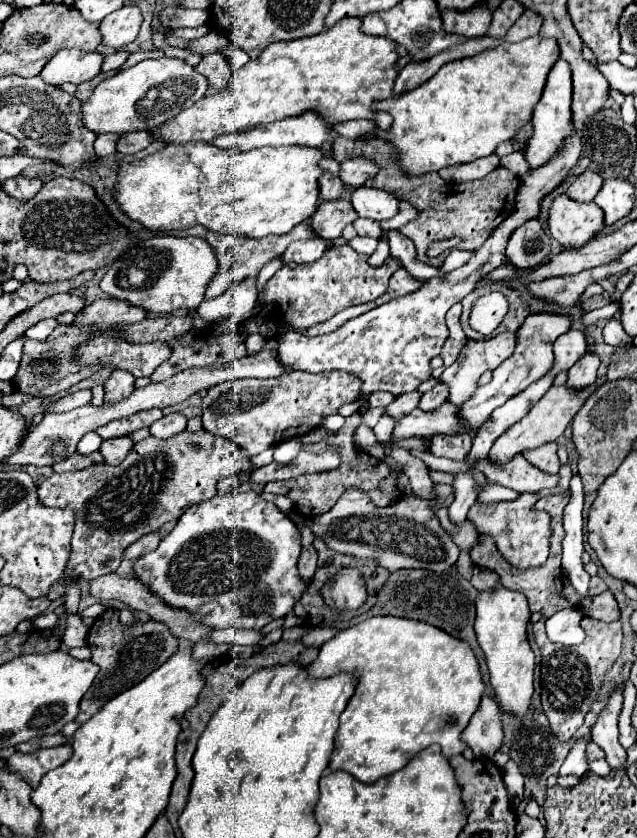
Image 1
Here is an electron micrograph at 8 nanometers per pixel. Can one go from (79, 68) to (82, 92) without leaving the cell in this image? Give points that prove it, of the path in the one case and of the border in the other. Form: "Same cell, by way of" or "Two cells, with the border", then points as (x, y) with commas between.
Two cells, with the border (59, 87), (65, 83), (82, 84), (82, 82), (89, 82), (90, 80), (92, 80), (92, 78), (95, 78), (99, 73), (101, 73)

